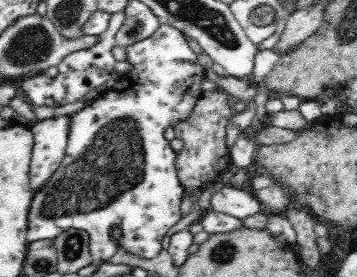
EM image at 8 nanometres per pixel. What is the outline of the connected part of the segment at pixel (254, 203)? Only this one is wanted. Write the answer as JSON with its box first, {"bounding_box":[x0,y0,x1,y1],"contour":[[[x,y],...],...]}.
{"bounding_box":[210,185,260,220],"contour":[[[232,185],[216,189],[210,197],[212,210],[240,220],[260,213],[260,204],[251,190],[236,188]]]}

